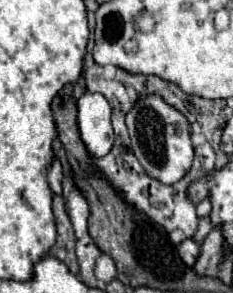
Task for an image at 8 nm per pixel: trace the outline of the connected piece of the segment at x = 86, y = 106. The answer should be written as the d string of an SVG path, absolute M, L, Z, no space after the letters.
M84 92L78 100L78 130L90 156L102 158L112 150L114 132L110 124L110 104L102 94Z

